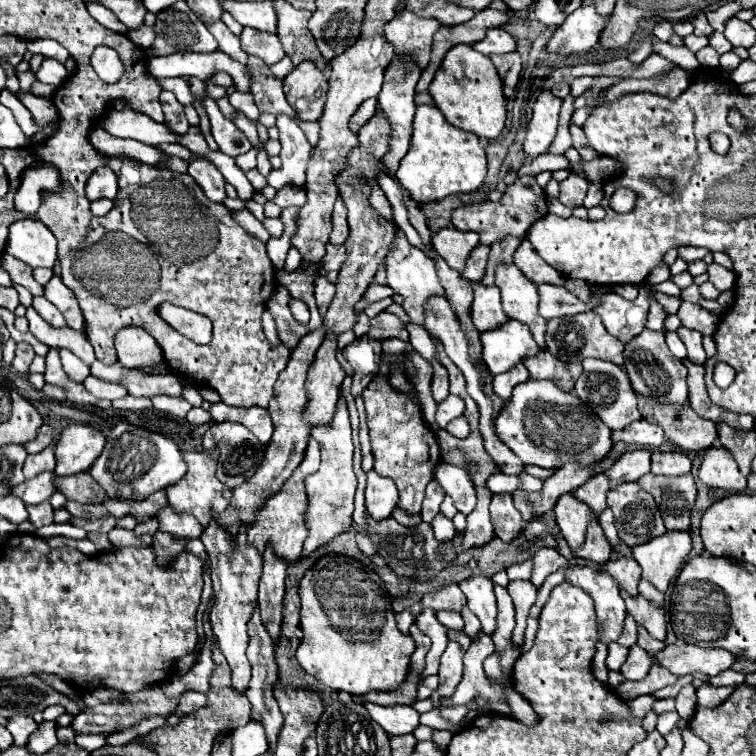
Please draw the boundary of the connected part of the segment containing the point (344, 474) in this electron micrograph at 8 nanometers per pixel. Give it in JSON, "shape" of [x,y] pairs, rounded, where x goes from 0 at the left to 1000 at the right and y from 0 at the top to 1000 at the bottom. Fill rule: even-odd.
{"shape":[[[454,521],[448,524],[448,534],[443,542],[443,550],[438,558],[417,563],[411,569],[411,577],[422,585],[425,593],[425,616],[417,627],[406,630],[406,656],[409,656],[409,672],[403,680],[403,690],[409,696],[409,709],[401,720],[401,735],[409,735],[422,722],[440,714],[446,706],[459,701],[464,696],[464,677],[467,677],[467,656],[472,646],[472,632],[467,627],[467,585],[464,585],[464,563],[462,563],[462,545]]]}

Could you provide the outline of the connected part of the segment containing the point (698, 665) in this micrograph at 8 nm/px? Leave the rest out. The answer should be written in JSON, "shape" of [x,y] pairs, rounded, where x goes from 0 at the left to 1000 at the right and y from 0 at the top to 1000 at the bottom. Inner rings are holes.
{"shape":[[[885,852],[880,860],[866,865],[866,876],[877,878],[893,894],[906,894],[917,889],[930,889],[935,894],[948,894],[951,889],[967,884],[972,878],[972,868],[967,862],[956,862],[954,857],[930,857],[922,852]]]}

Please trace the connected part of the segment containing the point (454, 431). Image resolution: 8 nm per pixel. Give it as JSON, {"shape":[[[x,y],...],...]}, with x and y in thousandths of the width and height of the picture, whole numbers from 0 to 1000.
{"shape":[[[607,550],[607,553],[602,553],[602,556],[597,556],[594,561],[591,561],[591,566],[589,566],[597,577],[602,577],[602,579],[612,579],[612,577],[620,577],[620,561],[618,561],[618,556],[612,553],[612,550]]]}

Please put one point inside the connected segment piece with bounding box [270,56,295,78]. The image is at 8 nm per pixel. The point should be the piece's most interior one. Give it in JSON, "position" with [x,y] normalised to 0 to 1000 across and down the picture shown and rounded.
{"position":[374,89]}

